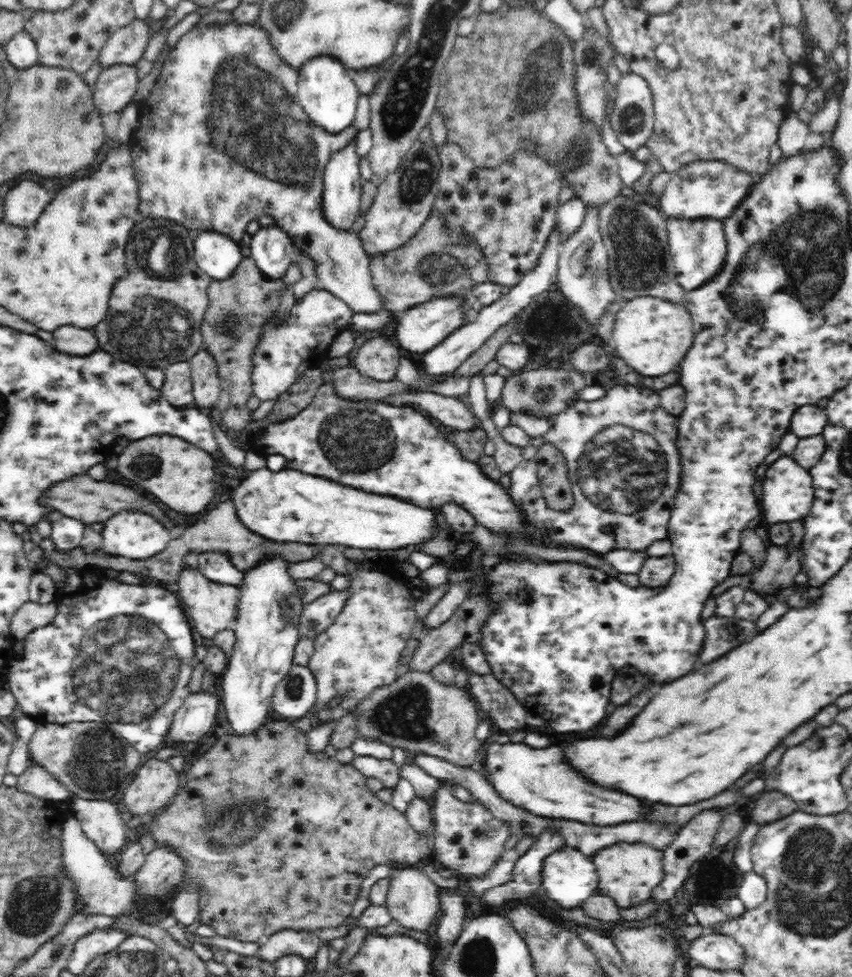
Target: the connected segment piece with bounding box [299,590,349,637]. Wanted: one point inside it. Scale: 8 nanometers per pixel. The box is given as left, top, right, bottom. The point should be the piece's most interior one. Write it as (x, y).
(317, 616)

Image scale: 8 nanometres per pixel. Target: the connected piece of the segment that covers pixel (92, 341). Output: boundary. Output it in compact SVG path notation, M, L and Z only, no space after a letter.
M62 326L54 332L54 348L66 354L92 354L96 352L96 336L88 330L74 326Z

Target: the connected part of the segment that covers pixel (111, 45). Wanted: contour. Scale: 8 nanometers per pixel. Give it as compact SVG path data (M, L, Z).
M138 18L120 27L106 42L97 63L108 68L113 65L136 65L143 58L152 36L150 26Z

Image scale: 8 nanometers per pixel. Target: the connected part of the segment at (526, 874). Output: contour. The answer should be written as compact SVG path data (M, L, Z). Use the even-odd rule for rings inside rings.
M544 831L513 864L513 879L481 895L484 904L504 906L513 901L528 900L532 893L541 887L542 864L546 856L566 845L560 833Z

